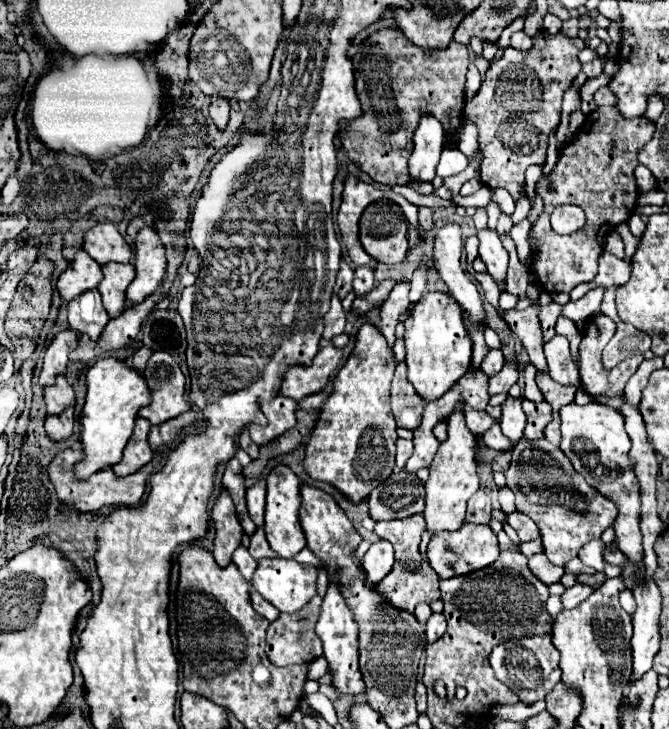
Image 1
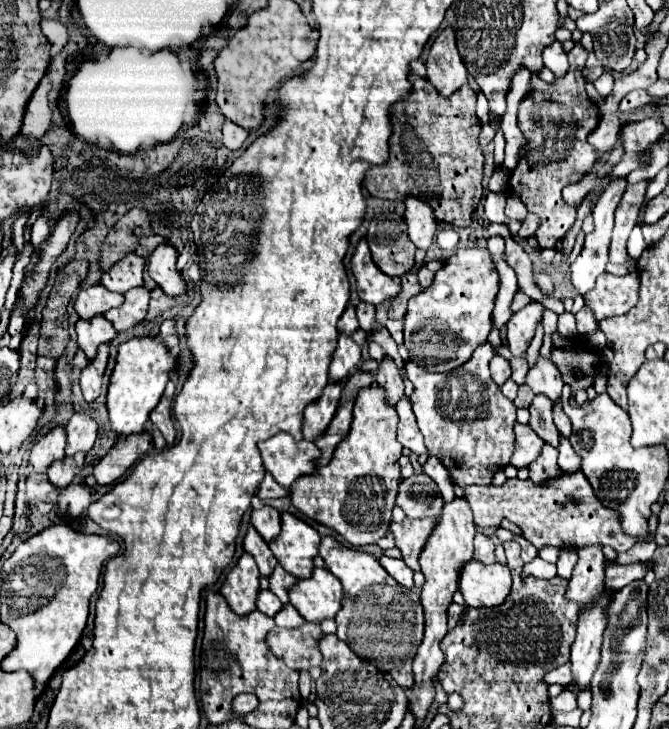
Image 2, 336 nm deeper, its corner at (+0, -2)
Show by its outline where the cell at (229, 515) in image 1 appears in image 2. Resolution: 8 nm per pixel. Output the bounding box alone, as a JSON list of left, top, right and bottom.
[221,554,259,616]

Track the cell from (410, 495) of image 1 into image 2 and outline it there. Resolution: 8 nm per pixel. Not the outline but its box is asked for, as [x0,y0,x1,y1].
[397,474,443,518]

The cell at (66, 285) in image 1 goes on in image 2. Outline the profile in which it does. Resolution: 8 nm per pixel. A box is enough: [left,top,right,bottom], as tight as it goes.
[75,284,123,320]

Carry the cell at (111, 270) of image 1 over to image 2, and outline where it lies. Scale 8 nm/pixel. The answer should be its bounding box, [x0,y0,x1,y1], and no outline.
[105,288,149,332]

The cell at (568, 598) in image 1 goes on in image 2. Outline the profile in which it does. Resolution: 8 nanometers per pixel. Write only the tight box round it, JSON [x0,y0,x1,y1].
[605,560,653,590]

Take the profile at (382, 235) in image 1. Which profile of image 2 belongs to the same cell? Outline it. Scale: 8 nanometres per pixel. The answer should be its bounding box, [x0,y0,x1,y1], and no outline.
[367,218,415,278]

